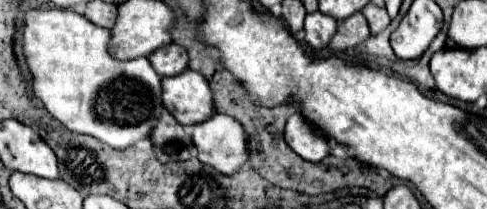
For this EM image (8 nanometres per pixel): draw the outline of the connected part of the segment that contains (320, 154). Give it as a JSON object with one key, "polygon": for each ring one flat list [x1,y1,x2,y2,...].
{"polygon":[[294,113,288,119,286,129,284,129,284,141,296,155,300,155,302,159,310,163,322,161,330,151,328,139,316,133,314,127,310,127,300,113]]}

